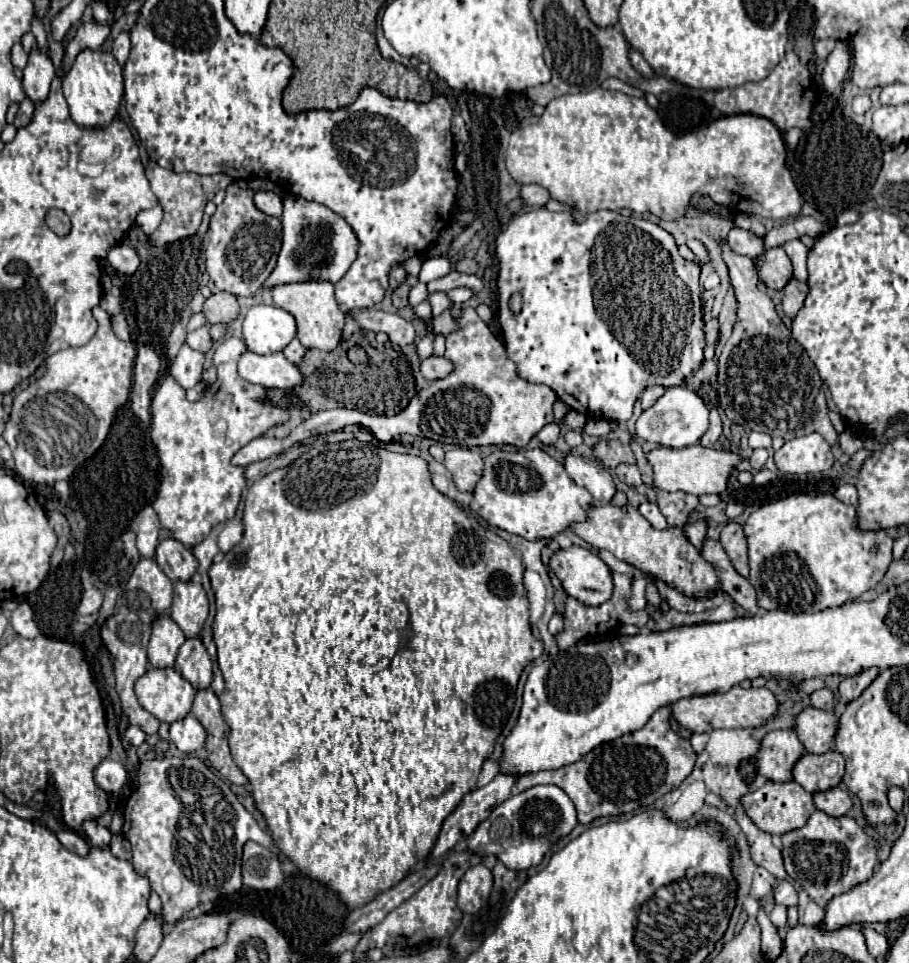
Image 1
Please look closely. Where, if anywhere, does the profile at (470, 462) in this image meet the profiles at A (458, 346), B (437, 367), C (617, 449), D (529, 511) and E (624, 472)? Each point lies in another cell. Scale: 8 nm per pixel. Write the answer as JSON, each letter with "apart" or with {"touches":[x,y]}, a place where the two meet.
{"A":{"touches":[464,446]},"B":"apart","C":"apart","D":{"touches":[481,476]},"E":"apart"}

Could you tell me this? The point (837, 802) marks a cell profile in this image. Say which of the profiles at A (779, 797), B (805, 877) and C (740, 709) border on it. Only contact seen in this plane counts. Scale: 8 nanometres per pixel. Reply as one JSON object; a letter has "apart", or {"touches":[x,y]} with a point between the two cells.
{"A":{"touches":[813,801]},"B":{"touches":[829,815]},"C":"apart"}

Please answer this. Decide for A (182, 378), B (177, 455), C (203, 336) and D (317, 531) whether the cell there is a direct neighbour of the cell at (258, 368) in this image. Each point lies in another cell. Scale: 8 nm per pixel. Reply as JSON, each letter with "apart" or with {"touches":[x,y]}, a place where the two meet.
{"A":"apart","B":{"touches":[246,379]},"C":"apart","D":"apart"}

